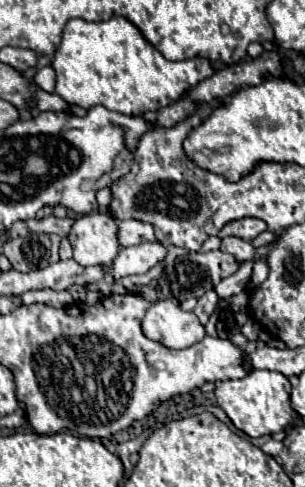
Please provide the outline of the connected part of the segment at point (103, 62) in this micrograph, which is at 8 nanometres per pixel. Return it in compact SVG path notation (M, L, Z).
M114 16L104 22L86 22L80 18L70 20L64 28L62 44L54 54L52 66L56 70L56 90L54 92L62 96L68 104L76 104L86 110L102 104L108 110L114 110L120 114L144 114L150 110L160 110L162 106L176 102L186 90L194 88L198 82L212 76L212 64L206 58L192 58L192 60L180 60L180 62L166 60L142 36L138 28L122 16Z

